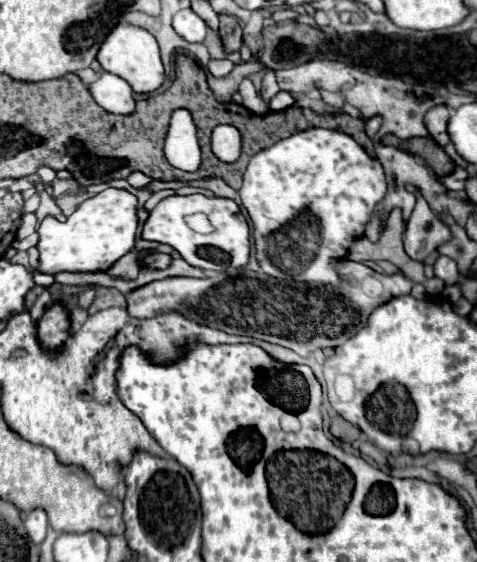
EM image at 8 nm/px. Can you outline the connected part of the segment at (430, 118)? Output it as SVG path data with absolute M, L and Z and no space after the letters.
M435 106L425 114L425 126L429 130L429 136L435 138L435 142L439 142L439 146L445 146L449 142L447 122L449 122L447 106Z

